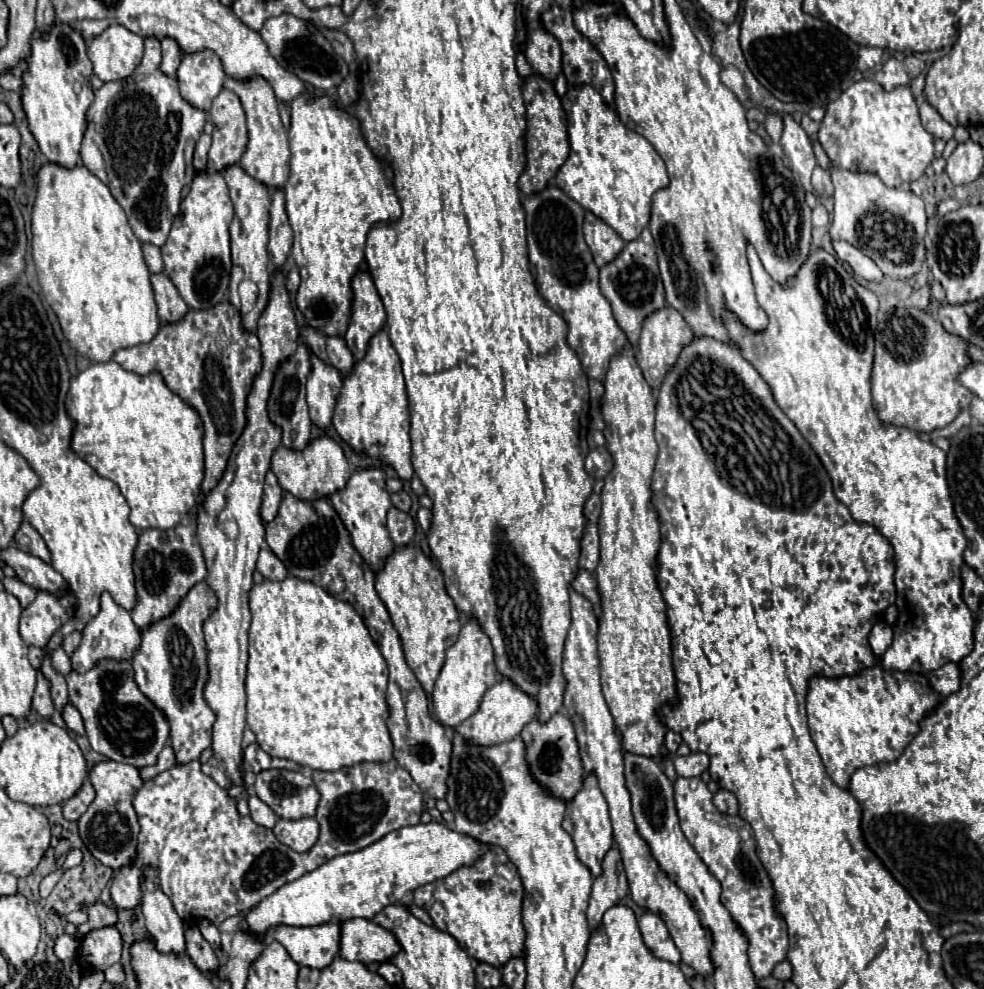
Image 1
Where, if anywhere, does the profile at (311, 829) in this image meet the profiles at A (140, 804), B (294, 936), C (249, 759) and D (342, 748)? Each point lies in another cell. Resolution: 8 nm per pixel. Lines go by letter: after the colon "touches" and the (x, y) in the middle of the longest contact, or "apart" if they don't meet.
A: touches (291, 847)
B: apart
C: apart
D: apart

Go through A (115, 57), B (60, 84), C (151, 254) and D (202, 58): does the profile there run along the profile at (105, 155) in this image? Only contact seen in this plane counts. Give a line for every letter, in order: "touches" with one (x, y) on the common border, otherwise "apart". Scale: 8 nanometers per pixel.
A: touches (134, 70)
B: touches (86, 127)
C: touches (152, 245)
D: touches (186, 100)

